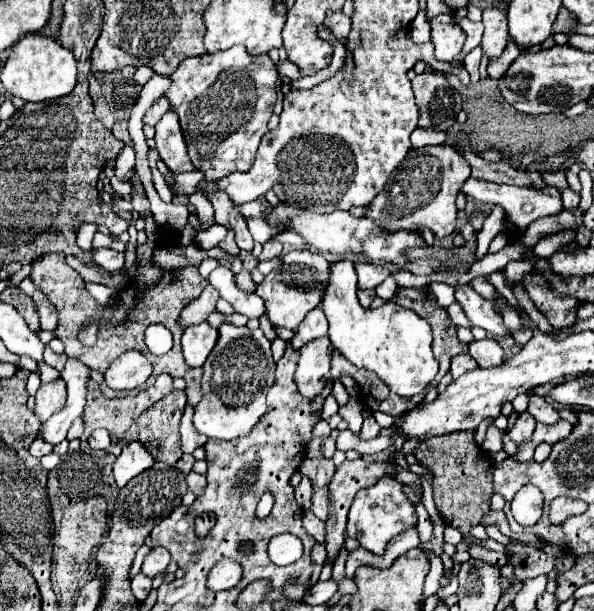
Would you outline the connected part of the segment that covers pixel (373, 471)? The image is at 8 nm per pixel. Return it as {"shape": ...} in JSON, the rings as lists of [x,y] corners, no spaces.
{"shape":[[[406,441],[406,443],[402,445],[402,449],[396,449],[394,455],[392,455],[392,459],[388,459],[388,461],[370,463],[370,461],[366,461],[366,459],[360,457],[360,459],[356,459],[356,461],[344,461],[344,463],[336,469],[336,473],[334,473],[332,481],[330,481],[330,497],[328,497],[328,499],[330,499],[330,517],[328,517],[328,521],[326,521],[326,551],[328,551],[328,557],[330,557],[330,559],[336,557],[338,549],[340,549],[342,543],[344,543],[344,535],[346,535],[346,515],[348,515],[348,509],[350,509],[350,505],[352,505],[356,493],[358,493],[360,489],[364,489],[364,487],[374,485],[380,477],[386,475],[386,469],[396,463],[396,457],[400,457],[400,455],[406,457],[406,455],[414,453],[420,443],[422,443],[422,441]]]}

